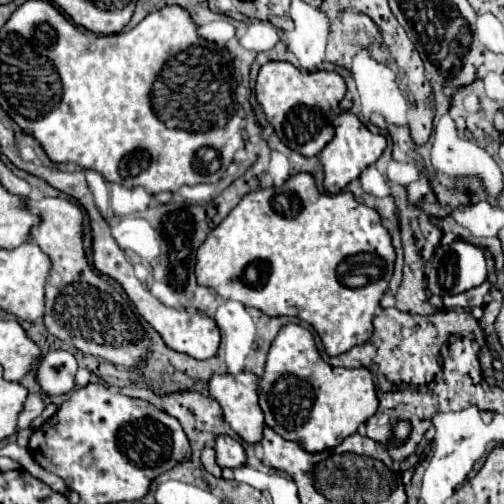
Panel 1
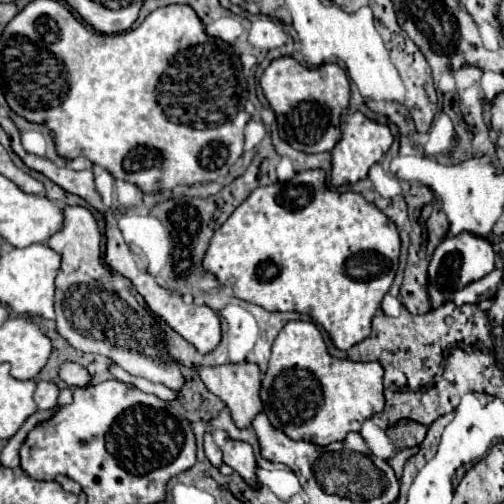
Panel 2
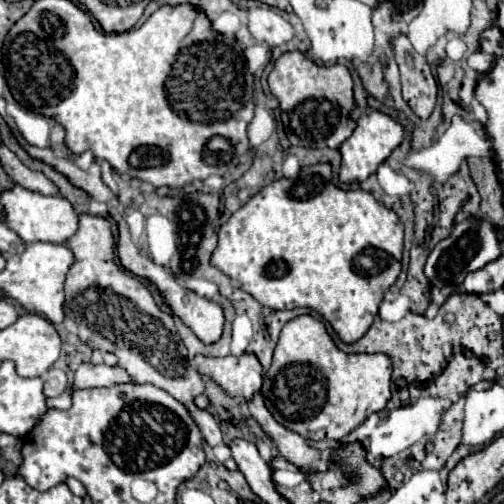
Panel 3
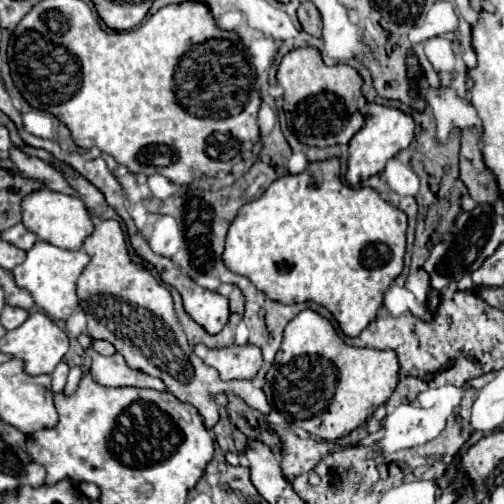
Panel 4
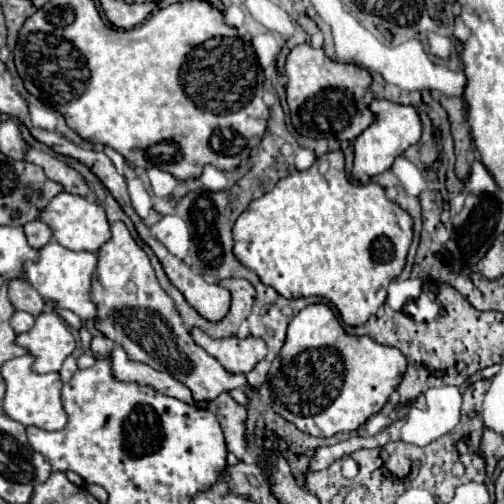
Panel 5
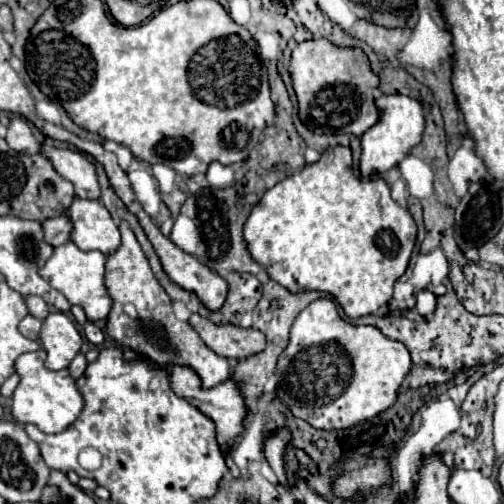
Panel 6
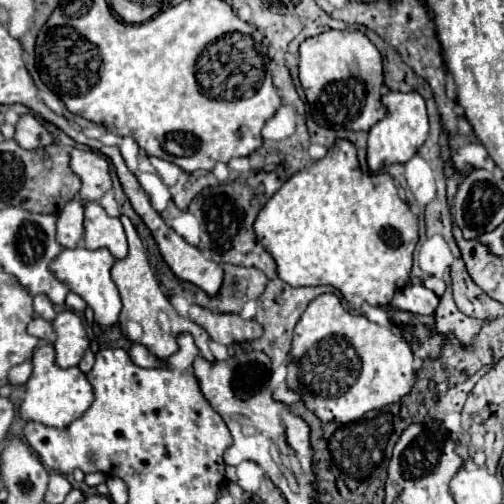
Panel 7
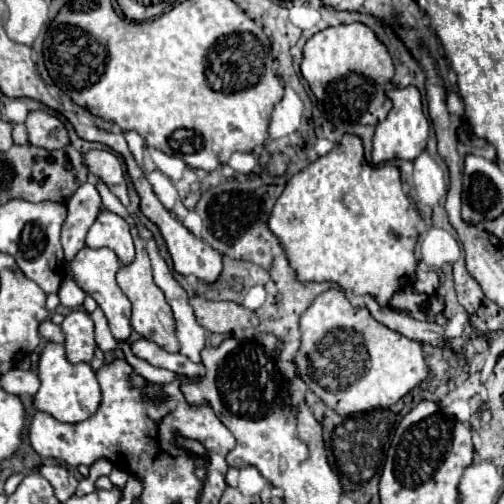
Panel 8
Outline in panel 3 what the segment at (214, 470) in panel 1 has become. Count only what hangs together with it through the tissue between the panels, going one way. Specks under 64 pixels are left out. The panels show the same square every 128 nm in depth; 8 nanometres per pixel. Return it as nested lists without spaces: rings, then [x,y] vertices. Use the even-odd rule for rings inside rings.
[[[80,214],[80,228],[66,244],[76,256],[76,262],[66,278],[66,306],[68,314],[78,322],[80,340],[90,348],[114,352],[120,366],[136,384],[154,384],[172,394],[188,408],[206,442],[210,446],[222,444],[218,420],[208,410],[194,404],[194,398],[206,388],[206,376],[196,372],[196,368],[188,362],[188,352],[180,336],[176,336],[172,314],[160,308],[154,294],[142,280],[116,264],[112,224],[100,216]]]

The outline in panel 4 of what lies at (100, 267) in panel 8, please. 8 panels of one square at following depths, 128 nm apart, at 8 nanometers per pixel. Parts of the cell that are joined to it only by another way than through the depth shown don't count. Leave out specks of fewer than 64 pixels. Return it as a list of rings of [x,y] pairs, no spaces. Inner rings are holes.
[[[38,240],[34,244],[32,250],[28,250],[28,256],[22,264],[18,264],[12,274],[14,274],[14,280],[20,288],[26,288],[36,306],[40,306],[50,318],[54,320],[66,320],[70,316],[70,312],[80,312],[80,300],[76,296],[76,280],[80,276],[80,272],[86,268],[90,256],[76,250],[64,250],[64,248],[58,248],[54,244],[48,244],[44,240]]]

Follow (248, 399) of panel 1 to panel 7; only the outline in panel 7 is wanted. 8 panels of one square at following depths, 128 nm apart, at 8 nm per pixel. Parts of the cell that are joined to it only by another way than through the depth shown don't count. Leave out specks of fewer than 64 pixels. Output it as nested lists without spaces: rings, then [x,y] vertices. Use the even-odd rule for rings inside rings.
[[[198,304],[190,306],[190,320],[208,332],[208,336],[222,344],[246,342],[262,336],[262,328],[256,320],[244,320],[240,314],[208,312]]]

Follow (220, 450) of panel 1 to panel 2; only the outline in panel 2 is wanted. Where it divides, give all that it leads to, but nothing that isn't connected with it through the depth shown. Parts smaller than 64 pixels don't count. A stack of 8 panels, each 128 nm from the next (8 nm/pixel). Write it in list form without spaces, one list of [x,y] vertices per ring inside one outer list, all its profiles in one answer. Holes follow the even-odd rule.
[[[228,438],[226,444],[222,446],[222,452],[224,452],[224,464],[232,466],[244,478],[244,482],[250,488],[260,486],[258,478],[256,478],[258,464],[256,464],[256,458],[254,458],[254,450],[252,450],[252,446],[248,442]]]

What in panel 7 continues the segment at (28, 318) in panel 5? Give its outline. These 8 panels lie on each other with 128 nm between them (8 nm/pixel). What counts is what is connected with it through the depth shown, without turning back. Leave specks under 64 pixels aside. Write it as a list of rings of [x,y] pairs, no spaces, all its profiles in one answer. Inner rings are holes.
[[[34,318],[34,320],[28,324],[28,332],[30,332],[32,336],[44,340],[44,342],[50,342],[50,344],[56,342],[56,332],[54,332],[52,324],[50,324],[48,320],[44,320],[44,318]]]

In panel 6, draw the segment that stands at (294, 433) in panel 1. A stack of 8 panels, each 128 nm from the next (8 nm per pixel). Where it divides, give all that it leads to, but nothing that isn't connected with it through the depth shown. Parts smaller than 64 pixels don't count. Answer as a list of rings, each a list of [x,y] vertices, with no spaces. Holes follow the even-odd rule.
[[[318,298],[308,304],[294,320],[290,330],[290,344],[278,358],[280,388],[278,398],[290,408],[296,418],[310,422],[320,430],[350,428],[358,422],[370,420],[382,410],[390,408],[398,398],[398,388],[412,368],[410,352],[398,340],[384,336],[376,326],[354,326],[346,322],[330,298]]]

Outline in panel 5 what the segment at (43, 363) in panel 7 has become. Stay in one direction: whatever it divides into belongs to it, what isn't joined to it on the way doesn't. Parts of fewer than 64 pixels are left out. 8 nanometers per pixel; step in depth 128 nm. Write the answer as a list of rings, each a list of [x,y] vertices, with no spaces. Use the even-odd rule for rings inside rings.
[[[18,356],[8,360],[2,366],[2,376],[6,382],[6,396],[4,396],[4,412],[24,424],[24,426],[38,426],[42,430],[60,430],[68,422],[68,414],[64,412],[62,400],[60,400],[60,388],[62,380],[58,372],[50,374],[38,374],[32,372],[32,356]]]

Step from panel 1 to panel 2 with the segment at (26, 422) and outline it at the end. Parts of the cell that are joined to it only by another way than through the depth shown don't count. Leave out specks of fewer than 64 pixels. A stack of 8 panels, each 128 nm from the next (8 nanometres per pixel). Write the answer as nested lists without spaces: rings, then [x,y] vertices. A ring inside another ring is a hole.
[[[42,380],[34,392],[34,400],[38,404],[40,410],[44,408],[52,408],[56,402],[58,402],[58,396],[60,396],[60,388],[56,382],[48,382],[48,380]]]

